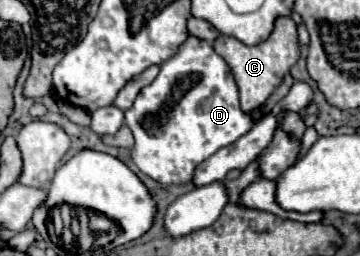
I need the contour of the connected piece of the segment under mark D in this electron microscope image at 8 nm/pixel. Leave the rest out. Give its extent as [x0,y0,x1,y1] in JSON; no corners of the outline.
[124,35,256,185]

